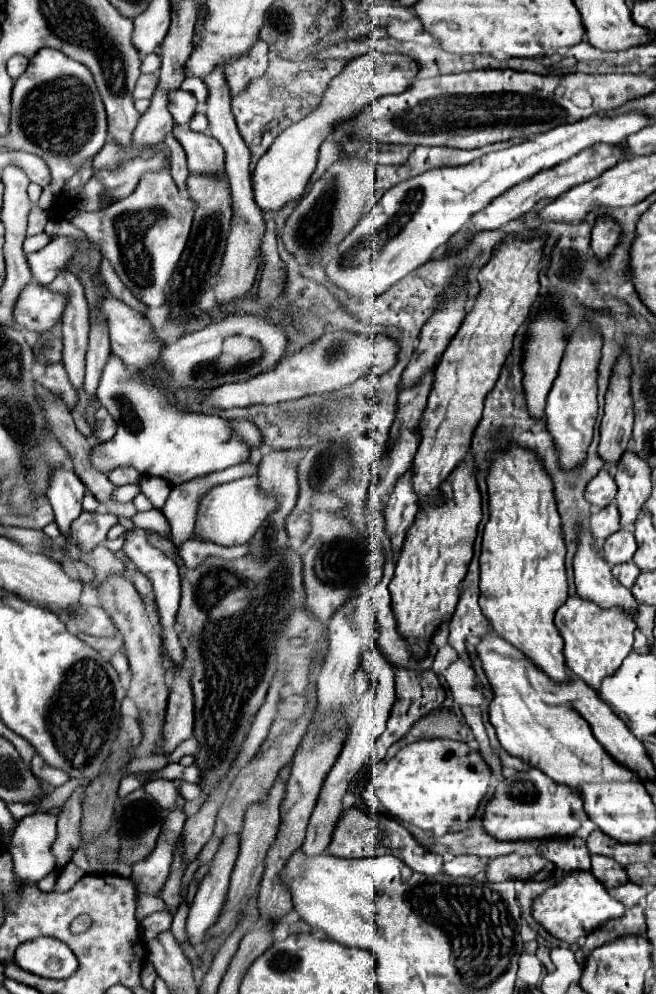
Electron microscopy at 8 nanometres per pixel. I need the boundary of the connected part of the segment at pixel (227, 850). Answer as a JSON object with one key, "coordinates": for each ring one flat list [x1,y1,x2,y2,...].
{"coordinates":[[235,834,225,836,225,840,211,862,207,876,199,884,195,900,189,908,187,934,189,934,191,944,203,942,207,928,211,928,211,924,215,924,215,918,219,918,221,906,227,898,229,876,235,866,237,854,239,854,239,836,235,836]]}

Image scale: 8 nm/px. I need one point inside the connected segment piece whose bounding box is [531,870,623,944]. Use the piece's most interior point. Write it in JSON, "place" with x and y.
{"place":[568,910]}

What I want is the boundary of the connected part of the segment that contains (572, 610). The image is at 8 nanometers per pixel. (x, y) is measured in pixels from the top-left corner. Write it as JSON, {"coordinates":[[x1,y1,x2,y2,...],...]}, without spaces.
{"coordinates":[[569,596,567,602,555,612,555,626,563,636,563,656,567,668,581,680,585,680,593,690,599,690,603,678,611,676,627,658,633,646,635,620,617,608,601,610,595,602,583,600,579,596]]}

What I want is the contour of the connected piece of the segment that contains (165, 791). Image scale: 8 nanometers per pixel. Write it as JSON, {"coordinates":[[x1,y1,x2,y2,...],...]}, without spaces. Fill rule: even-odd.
{"coordinates":[[151,780,145,784,145,792,163,808,163,810,173,810,175,808,175,798,177,798,177,786,173,780]]}

